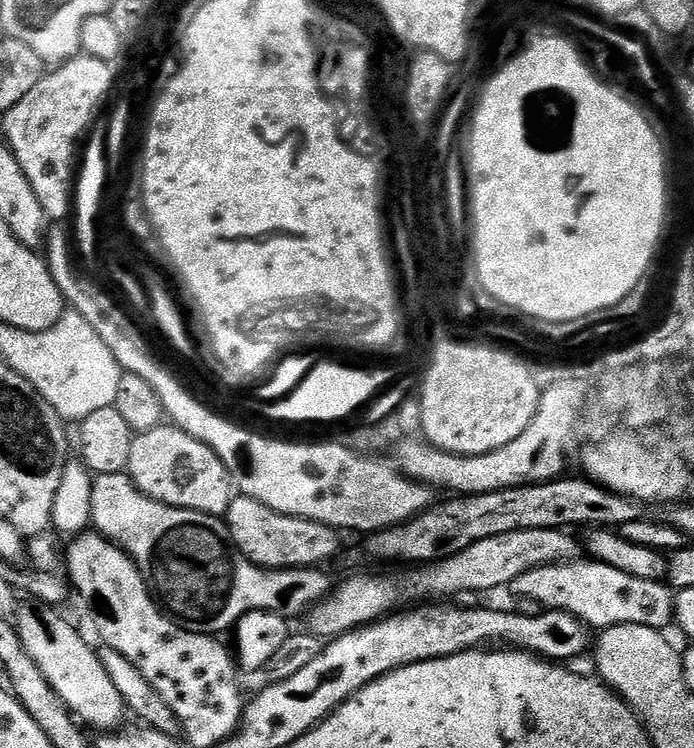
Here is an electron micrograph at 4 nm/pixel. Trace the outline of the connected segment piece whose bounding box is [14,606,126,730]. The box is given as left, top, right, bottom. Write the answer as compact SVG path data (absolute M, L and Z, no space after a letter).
M21 607L14 620L15 630L28 657L42 670L46 682L50 682L50 686L77 721L83 722L89 729L119 729L125 723L124 700L110 680L110 674L102 666L99 651L95 647L92 649L80 637L79 630L70 621L59 616L60 612L55 607L34 607L36 608Z

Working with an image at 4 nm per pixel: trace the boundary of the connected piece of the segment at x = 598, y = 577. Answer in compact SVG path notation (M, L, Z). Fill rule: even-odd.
M593 558L526 570L526 574L514 578L511 587L517 598L534 599L553 612L569 612L589 629L630 624L666 630L673 625L675 617L675 595L663 581L635 578Z

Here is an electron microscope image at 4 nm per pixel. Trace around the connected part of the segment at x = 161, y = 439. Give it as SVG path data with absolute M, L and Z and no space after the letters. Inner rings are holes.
M161 426L133 435L126 469L139 492L172 508L189 508L223 517L234 499L232 477L208 444L175 426ZM168 427L168 428L167 428Z

